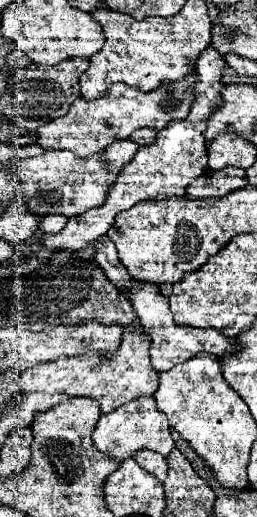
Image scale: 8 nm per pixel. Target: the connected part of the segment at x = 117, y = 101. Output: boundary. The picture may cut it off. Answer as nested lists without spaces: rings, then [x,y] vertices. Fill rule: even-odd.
[[[190,73],[186,81],[178,81],[178,85],[162,85],[162,89],[156,89],[154,93],[142,93],[140,89],[134,89],[126,83],[118,83],[112,85],[110,93],[98,101],[82,101],[82,97],[76,99],[64,117],[46,121],[32,133],[36,135],[36,143],[42,149],[68,149],[78,157],[102,155],[108,145],[120,139],[128,139],[132,131],[140,127],[152,127],[158,131],[164,129],[168,121],[186,117],[192,105],[192,85],[194,73]]]

